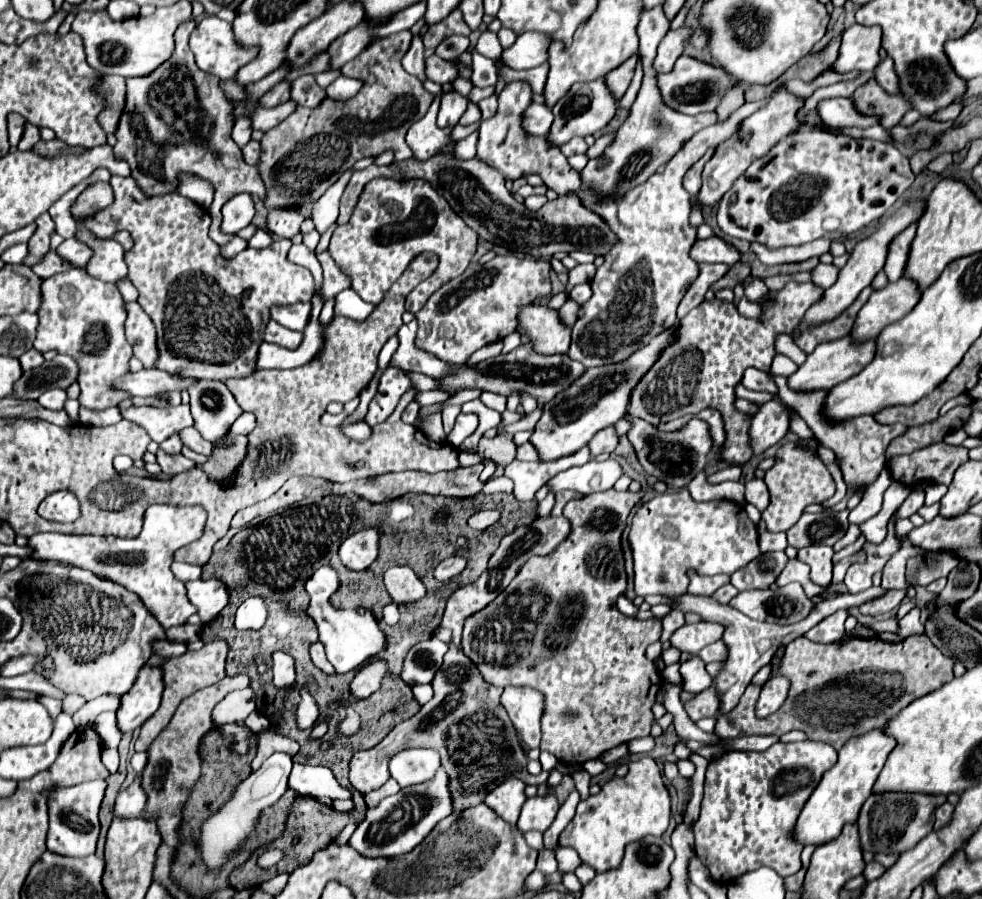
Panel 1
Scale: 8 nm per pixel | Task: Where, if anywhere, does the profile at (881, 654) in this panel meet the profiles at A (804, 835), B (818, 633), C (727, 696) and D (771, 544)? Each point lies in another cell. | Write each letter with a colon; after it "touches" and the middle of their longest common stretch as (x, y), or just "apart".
A: touches (859, 734)
B: touches (818, 642)
C: touches (736, 705)
D: apart

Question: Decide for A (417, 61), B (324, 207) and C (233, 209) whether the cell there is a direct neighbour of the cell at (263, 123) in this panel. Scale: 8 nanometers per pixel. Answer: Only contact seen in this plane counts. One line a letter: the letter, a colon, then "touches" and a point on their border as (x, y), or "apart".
A: apart
B: apart
C: apart

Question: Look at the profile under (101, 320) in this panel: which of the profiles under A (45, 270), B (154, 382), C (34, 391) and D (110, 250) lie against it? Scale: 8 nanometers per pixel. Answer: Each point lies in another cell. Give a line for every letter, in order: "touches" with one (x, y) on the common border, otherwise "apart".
A: touches (59, 272)
B: touches (118, 388)
C: touches (73, 359)
D: touches (97, 278)

